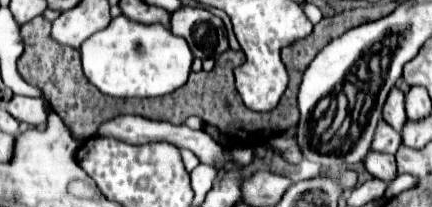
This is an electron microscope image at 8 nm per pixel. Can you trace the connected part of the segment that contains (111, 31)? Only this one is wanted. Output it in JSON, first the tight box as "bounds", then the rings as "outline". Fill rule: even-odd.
{"bounds":[81,16,193,98],"outline":[[[117,16],[107,28],[89,36],[81,48],[81,64],[87,80],[107,96],[149,98],[165,96],[183,86],[191,72],[193,54],[183,38],[173,36],[163,24],[139,24]]]}

